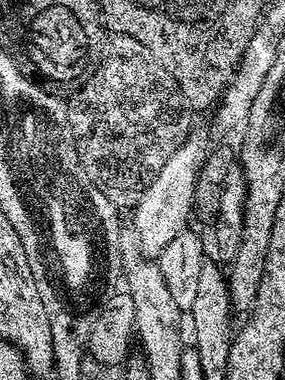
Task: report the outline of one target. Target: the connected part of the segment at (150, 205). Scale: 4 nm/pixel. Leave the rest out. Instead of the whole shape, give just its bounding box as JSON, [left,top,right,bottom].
[131,131,207,259]

